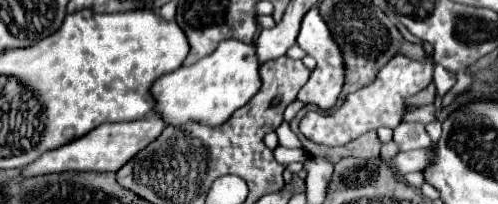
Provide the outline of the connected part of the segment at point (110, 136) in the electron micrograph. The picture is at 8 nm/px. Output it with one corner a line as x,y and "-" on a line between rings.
147,115
129,123
99,125
95,131
89,131
87,135
73,139
63,147
57,147
55,151
45,151
39,159
35,159
35,163
29,163
21,171
23,175
49,175
51,171
119,171
123,163
129,163
129,159
155,141
165,127
167,125
163,119
159,119
159,115

